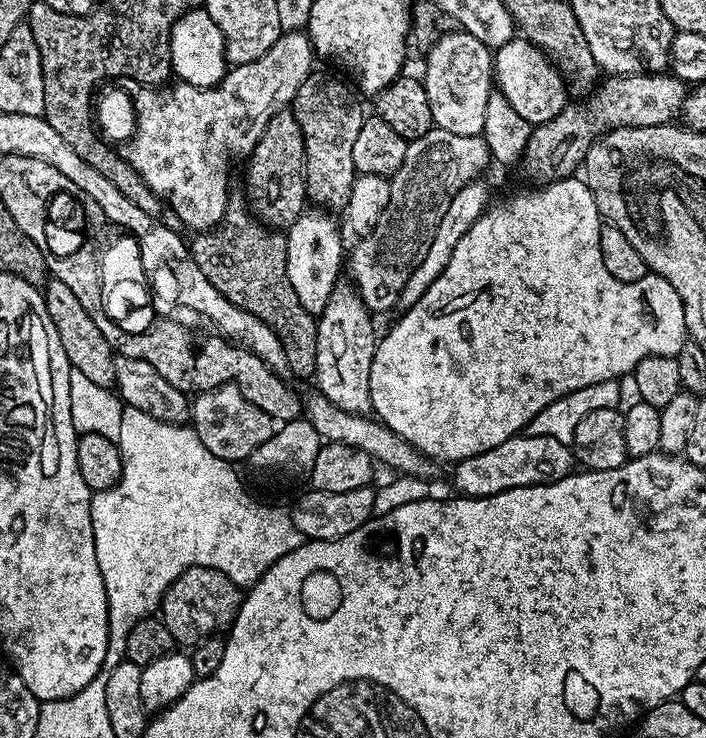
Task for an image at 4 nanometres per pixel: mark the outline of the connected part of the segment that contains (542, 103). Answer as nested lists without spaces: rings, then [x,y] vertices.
[[[514,38],[509,44],[495,49],[493,77],[497,89],[513,110],[525,118],[530,126],[550,121],[567,107],[568,86],[563,73],[544,55],[540,46],[523,38]]]

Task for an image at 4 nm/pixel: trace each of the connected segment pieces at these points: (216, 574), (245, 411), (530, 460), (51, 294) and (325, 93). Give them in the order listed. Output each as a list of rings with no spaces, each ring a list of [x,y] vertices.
[[[188,568],[166,590],[160,602],[159,615],[164,621],[166,630],[177,642],[177,645],[195,646],[202,638],[211,637],[219,628],[227,629],[236,618],[240,608],[242,592],[237,585],[230,582],[218,570],[213,568]]]
[[[235,383],[224,384],[209,392],[199,393],[190,404],[190,426],[202,438],[202,446],[210,450],[218,458],[229,462],[247,461],[248,456],[274,431],[274,421],[266,410],[258,410],[254,402],[250,402],[236,389]]]
[[[517,434],[482,454],[459,461],[455,468],[452,484],[460,491],[457,493],[464,498],[475,498],[502,494],[515,488],[529,488],[535,484],[549,484],[571,476],[574,457],[571,447],[558,442],[558,438]]]
[[[53,278],[43,285],[42,291],[46,319],[54,324],[55,330],[58,330],[62,349],[66,352],[66,358],[69,359],[72,368],[81,371],[94,385],[111,389],[116,382],[114,374],[116,356],[101,331],[94,326],[93,319],[86,314],[85,308],[78,302],[77,295],[65,283]]]
[[[314,70],[306,78],[306,82],[298,86],[298,94],[290,105],[294,118],[298,118],[306,146],[304,181],[308,200],[316,203],[313,205],[330,210],[347,209],[350,190],[354,190],[358,175],[354,166],[354,141],[358,139],[358,130],[362,130],[366,112],[360,109],[360,104],[356,101],[357,93],[353,92],[338,77]]]

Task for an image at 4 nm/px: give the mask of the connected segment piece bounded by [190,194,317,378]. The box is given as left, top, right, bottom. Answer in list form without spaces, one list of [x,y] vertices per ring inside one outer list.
[[[231,195],[228,199],[227,210],[223,218],[213,228],[200,233],[192,244],[190,251],[197,266],[206,275],[207,280],[218,292],[223,294],[228,301],[236,306],[244,307],[250,314],[256,315],[263,323],[268,324],[278,342],[285,350],[286,360],[292,376],[316,375],[316,322],[317,317],[310,315],[298,302],[298,294],[294,294],[294,286],[290,286],[290,278],[286,274],[286,262],[288,261],[288,237],[280,230],[266,230],[265,225],[255,219],[249,210],[247,199],[243,196]]]

